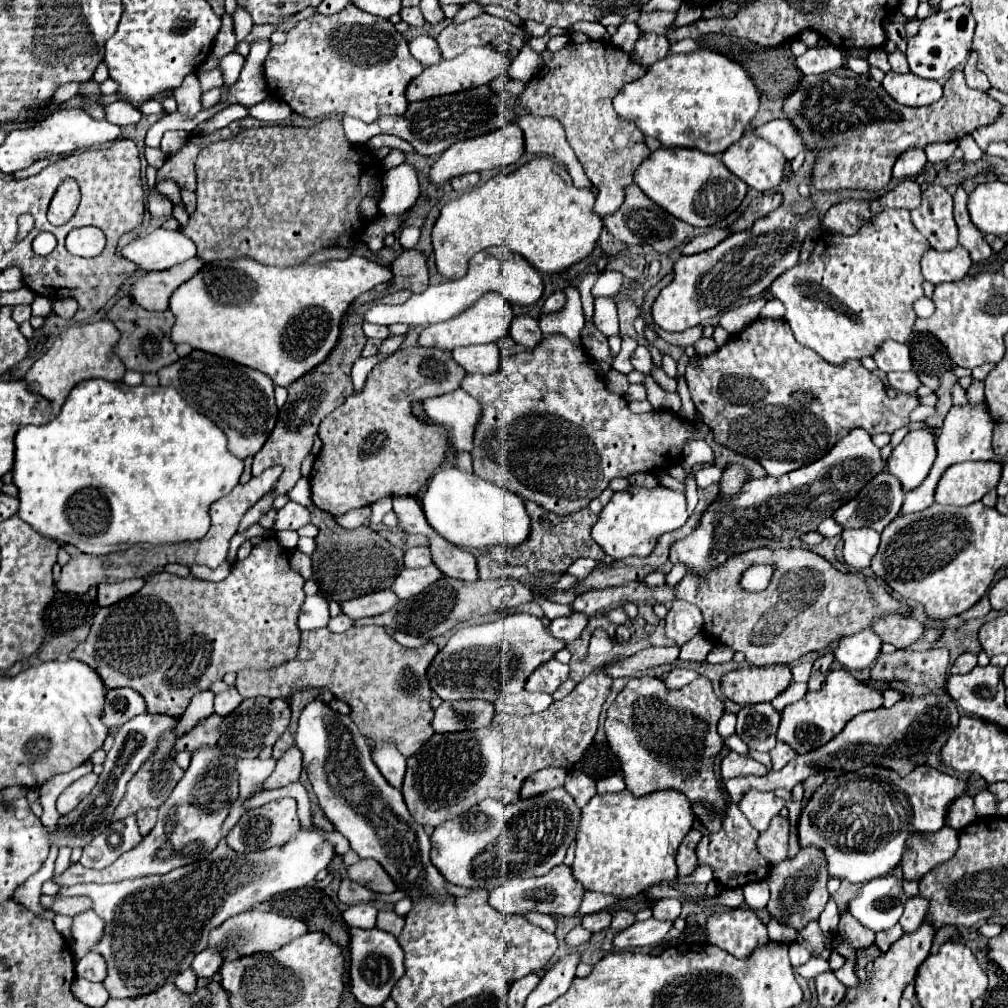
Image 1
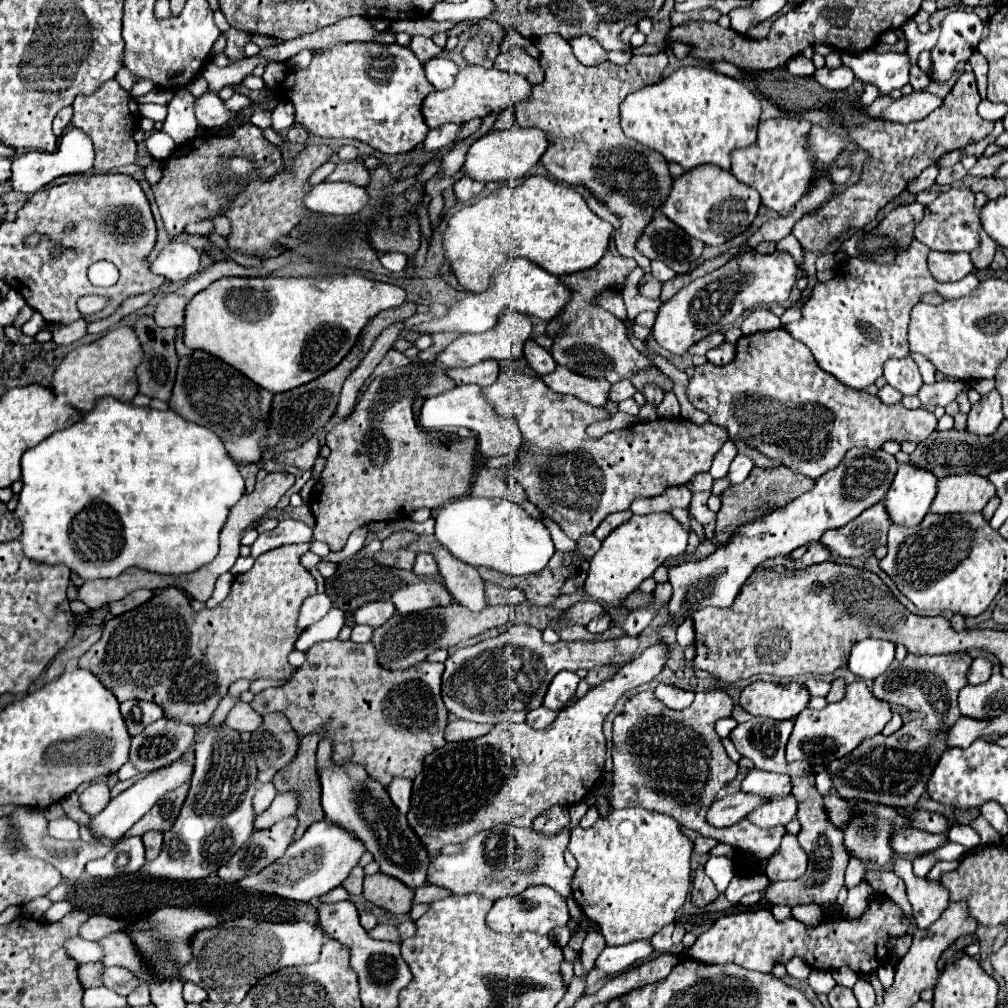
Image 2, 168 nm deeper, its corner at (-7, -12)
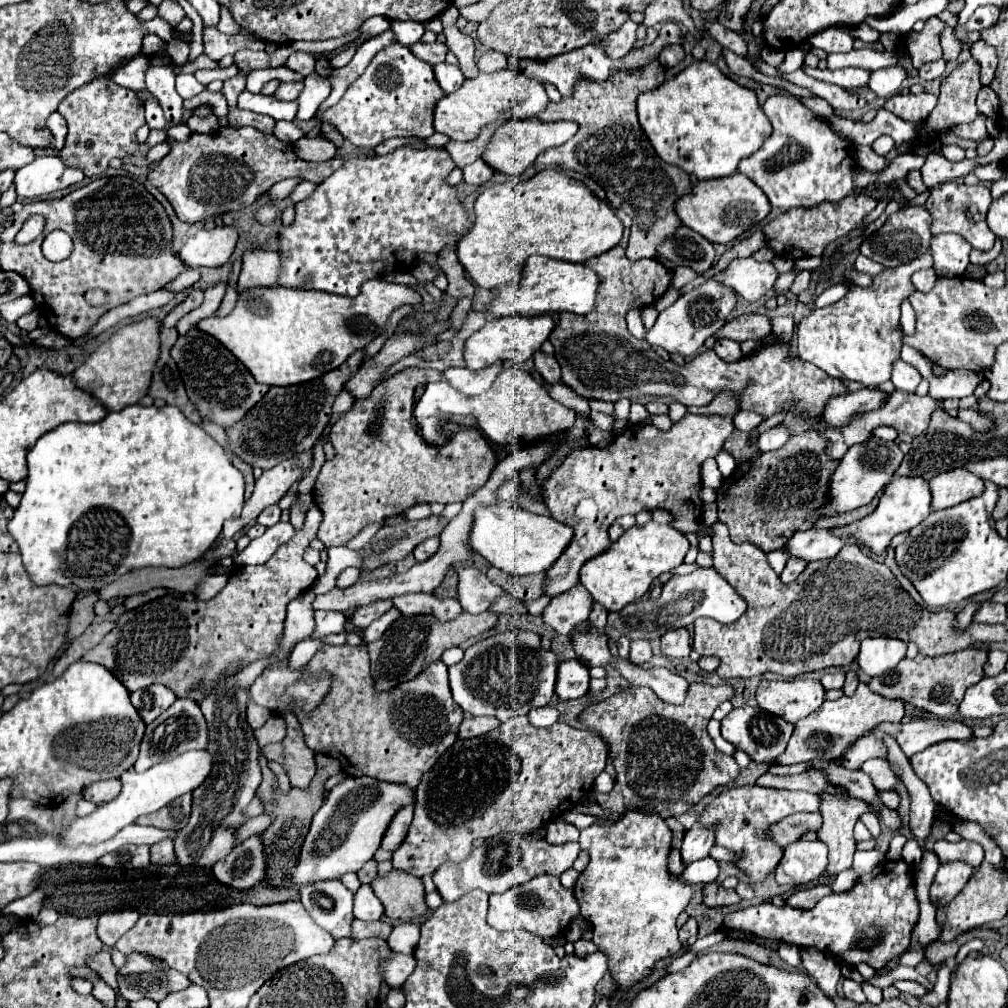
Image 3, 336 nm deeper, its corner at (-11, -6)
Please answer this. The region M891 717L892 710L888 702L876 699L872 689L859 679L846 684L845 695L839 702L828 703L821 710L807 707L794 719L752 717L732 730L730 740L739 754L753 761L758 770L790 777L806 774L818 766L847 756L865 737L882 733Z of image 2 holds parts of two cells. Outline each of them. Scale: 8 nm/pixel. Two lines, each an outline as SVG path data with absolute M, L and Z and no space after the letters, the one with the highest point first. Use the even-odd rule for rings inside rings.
M864 680L846 684L845 695L839 702L828 703L821 710L807 707L794 718L793 730L789 741L786 741L786 760L809 763L815 769L843 758L855 750L865 737L882 733L891 717L892 710L888 702L876 699Z
M752 717L747 722L739 723L732 730L730 740L742 757L753 761L754 767L766 772L776 772L790 776L806 774L813 770L812 765L800 761L786 760L786 741L789 741L794 727L794 719L775 720L767 717Z

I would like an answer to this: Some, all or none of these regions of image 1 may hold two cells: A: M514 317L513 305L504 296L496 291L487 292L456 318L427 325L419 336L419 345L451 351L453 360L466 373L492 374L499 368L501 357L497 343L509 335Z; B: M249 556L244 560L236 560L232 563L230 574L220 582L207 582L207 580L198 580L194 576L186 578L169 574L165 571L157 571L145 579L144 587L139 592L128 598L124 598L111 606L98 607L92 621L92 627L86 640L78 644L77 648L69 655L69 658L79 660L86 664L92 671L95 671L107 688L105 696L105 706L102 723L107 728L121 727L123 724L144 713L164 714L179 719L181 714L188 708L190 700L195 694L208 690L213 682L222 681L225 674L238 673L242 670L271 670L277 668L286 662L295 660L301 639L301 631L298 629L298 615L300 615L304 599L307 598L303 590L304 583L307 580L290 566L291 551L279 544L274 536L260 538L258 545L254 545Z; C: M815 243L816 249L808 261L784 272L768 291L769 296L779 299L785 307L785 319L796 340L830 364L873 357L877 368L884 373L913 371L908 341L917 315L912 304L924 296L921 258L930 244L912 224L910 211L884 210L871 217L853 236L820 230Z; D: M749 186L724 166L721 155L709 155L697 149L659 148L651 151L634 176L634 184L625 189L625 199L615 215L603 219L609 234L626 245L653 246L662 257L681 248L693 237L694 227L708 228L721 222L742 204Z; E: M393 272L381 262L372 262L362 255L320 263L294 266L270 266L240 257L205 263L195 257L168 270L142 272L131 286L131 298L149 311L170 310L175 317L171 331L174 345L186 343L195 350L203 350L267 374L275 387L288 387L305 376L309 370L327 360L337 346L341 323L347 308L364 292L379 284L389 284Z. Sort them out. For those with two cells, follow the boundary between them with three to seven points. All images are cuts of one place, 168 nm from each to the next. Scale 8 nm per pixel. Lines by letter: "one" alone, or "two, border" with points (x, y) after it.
A: two, border (496, 343), (491, 341), (459, 346), (451, 351)
B: two, border (107, 689), (125, 686), (132, 687), (143, 697), (147, 710)
C: two, border (907, 342), (887, 339), (874, 352), (873, 356)
D: two, border (634, 183), (661, 207), (693, 227)
E: two, border (205, 263), (171, 294), (168, 301), (169, 308)

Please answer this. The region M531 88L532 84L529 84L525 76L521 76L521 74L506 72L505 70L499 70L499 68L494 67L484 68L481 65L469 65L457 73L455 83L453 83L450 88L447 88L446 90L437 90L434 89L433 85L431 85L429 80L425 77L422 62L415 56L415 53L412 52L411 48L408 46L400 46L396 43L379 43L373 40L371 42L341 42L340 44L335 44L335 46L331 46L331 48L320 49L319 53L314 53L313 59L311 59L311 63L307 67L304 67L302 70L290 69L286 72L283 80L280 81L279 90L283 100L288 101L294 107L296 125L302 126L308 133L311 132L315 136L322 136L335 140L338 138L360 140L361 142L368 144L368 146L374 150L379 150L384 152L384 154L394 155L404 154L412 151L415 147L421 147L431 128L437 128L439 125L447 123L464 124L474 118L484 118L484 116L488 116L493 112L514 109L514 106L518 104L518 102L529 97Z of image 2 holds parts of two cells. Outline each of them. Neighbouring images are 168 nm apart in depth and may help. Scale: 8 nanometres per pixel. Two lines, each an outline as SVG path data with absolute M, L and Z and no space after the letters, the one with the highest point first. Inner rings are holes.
M373 40L320 49L307 67L286 72L279 90L283 100L294 107L296 125L315 136L360 140L394 155L421 147L430 130L422 116L422 102L434 87L408 46Z
M469 65L457 73L455 83L450 88L434 89L425 97L422 102L422 116L430 129L447 123L468 123L474 118L484 118L493 112L514 109L518 102L529 97L531 88L532 84L521 74L494 67Z

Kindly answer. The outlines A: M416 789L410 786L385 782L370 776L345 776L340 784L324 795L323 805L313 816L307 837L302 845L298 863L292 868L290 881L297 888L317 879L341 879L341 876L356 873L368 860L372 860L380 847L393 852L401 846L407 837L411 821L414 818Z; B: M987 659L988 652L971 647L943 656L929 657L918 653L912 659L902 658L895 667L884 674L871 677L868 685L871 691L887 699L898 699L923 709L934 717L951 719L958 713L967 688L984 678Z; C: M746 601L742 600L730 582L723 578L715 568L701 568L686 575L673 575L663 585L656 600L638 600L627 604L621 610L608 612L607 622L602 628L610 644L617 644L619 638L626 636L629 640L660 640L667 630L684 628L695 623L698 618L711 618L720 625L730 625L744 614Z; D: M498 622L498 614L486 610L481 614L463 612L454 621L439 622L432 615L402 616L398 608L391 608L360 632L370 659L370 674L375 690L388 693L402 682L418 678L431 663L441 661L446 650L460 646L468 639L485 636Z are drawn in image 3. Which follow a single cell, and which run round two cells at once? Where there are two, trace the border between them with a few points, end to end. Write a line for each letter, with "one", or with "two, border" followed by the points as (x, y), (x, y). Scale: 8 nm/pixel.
A: two, border (413, 805), (405, 805), (392, 818), (383, 834), (380, 846)
B: one
C: one
D: two, border (401, 616), (375, 641), (366, 643)

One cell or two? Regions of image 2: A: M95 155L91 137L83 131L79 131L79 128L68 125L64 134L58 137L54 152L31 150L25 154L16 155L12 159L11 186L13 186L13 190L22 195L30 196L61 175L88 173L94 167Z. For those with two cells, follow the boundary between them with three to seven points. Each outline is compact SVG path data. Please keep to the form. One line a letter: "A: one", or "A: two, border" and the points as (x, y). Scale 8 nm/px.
A: one

